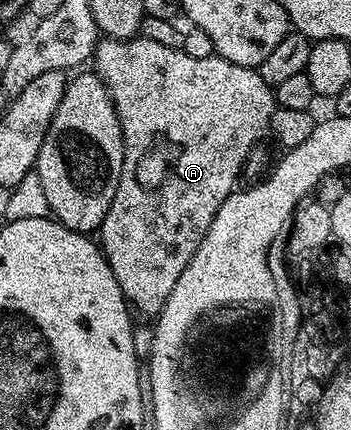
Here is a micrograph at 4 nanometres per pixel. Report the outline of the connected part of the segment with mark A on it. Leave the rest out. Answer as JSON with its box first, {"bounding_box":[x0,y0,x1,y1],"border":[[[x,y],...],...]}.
{"bounding_box":[91,36,275,319],"border":[[[145,36],[98,40],[91,65],[111,95],[125,148],[119,187],[101,224],[99,244],[126,302],[149,317],[145,319],[153,319],[165,306],[171,287],[175,287],[187,263],[191,263],[215,211],[234,192],[233,184],[253,144],[267,137],[275,93],[256,68],[248,69],[216,55],[191,59],[184,49],[172,49]]]}

